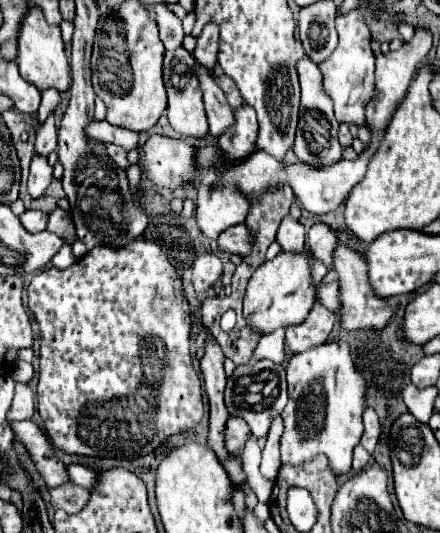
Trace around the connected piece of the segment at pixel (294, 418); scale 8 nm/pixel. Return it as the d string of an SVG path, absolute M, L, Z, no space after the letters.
M344 341L324 343L306 353L292 355L288 361L288 405L282 411L284 435L280 437L282 463L300 467L318 455L326 455L336 477L350 473L352 451L362 437L364 379L358 375L350 357L350 347Z

